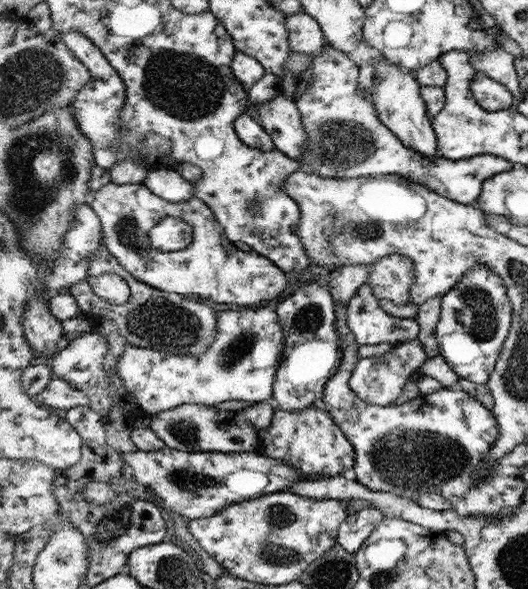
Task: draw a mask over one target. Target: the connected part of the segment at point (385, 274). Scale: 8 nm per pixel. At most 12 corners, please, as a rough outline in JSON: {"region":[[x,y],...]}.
{"region":[[394,254],[373,263],[367,283],[378,299],[409,302],[413,261]]}

